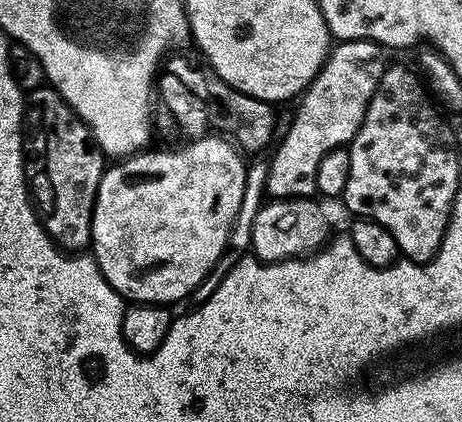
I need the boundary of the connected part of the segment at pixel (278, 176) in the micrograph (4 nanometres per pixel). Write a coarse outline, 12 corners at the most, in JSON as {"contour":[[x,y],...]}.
{"contour":[[343,42],[268,163],[268,197],[312,199],[319,164],[363,128],[387,69]]}

